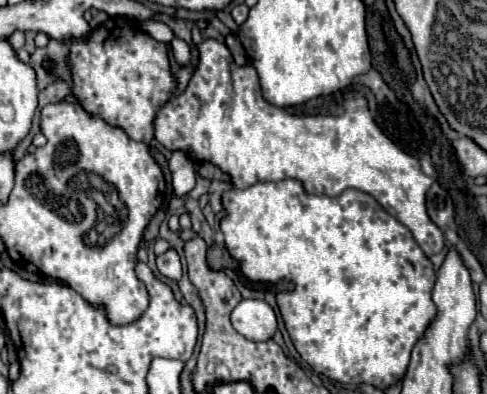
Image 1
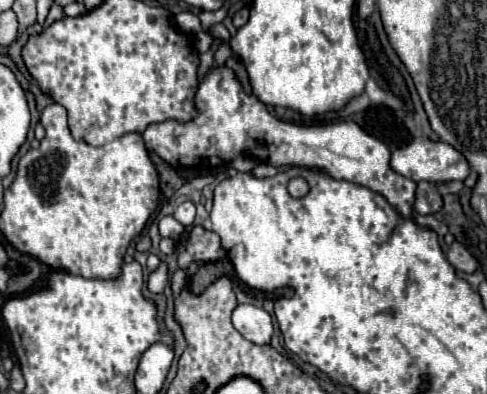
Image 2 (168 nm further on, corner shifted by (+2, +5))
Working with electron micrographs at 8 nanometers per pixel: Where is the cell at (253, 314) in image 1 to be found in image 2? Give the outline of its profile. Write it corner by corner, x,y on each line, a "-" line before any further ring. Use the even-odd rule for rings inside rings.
240,303
232,313
232,323
240,331
240,335
246,337
248,341
258,345
270,343
274,325
272,325
272,317
262,307

